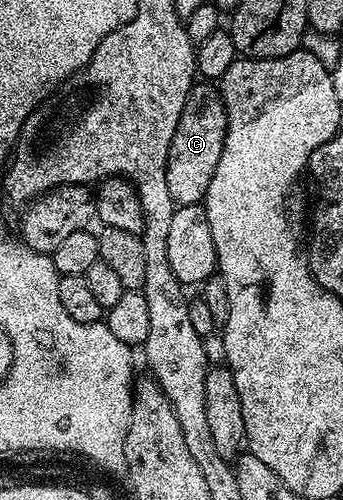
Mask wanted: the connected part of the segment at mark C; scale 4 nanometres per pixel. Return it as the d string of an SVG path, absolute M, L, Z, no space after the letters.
M197 82L186 97L186 105L182 105L182 117L178 117L178 129L174 129L174 137L170 141L166 161L166 185L170 189L170 197L179 206L185 207L203 200L206 189L210 185L210 177L214 177L214 169L218 169L218 157L222 157L222 145L226 141L227 128L228 114L224 103L220 100L219 90L211 82Z

